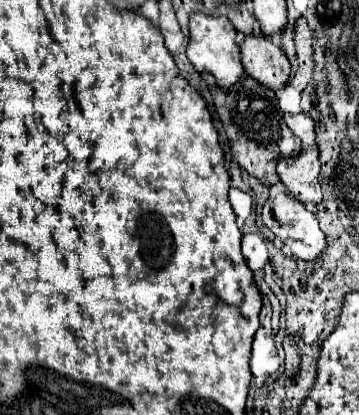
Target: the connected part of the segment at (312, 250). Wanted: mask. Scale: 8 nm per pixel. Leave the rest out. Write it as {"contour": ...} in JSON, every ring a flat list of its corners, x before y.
{"contour":[[281,192,275,200,267,200,263,206,263,224,283,242,291,248,293,256,297,260,317,260,321,256,321,250,327,246,325,234,319,228,317,216,309,212,299,200,291,198,287,192]]}

